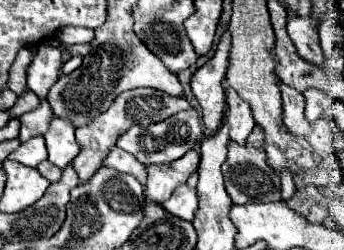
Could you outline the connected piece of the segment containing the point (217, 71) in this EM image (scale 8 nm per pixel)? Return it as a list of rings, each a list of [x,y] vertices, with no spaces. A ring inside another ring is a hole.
[[[229,28],[223,32],[213,58],[209,58],[201,68],[195,70],[191,78],[191,92],[203,110],[203,124],[207,130],[217,130],[225,110],[225,90],[223,80],[229,66]]]

